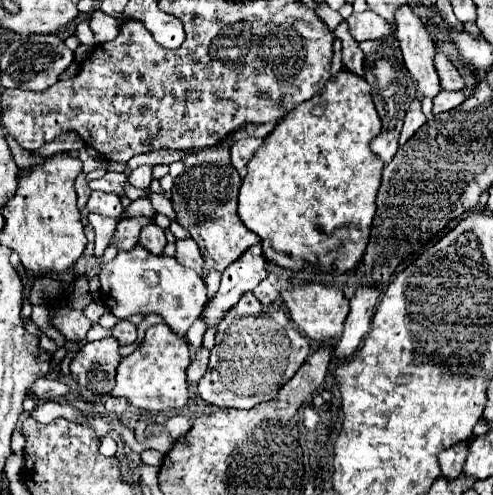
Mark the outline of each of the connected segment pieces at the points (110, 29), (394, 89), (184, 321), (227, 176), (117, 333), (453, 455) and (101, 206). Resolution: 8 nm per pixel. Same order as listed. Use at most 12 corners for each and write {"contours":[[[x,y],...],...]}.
{"contours":[[[102,10],[90,16],[96,44],[118,36],[121,22]],[[364,40],[364,78],[382,120],[370,148],[384,164],[416,98],[400,44]],[[140,244],[100,272],[116,318],[160,314],[180,336],[208,302],[200,274]],[[228,148],[182,152],[176,220],[224,272],[258,236],[242,224]],[[118,320],[112,336],[122,344],[136,340],[136,326],[130,320]],[[472,438],[438,454],[442,476],[462,474]],[[92,190],[88,210],[118,218],[122,202],[116,194]]]}

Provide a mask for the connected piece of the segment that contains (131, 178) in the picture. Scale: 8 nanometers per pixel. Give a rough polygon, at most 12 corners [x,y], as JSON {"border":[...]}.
{"border":[[138,166],[128,174],[128,184],[146,190],[152,182],[152,168]]}

